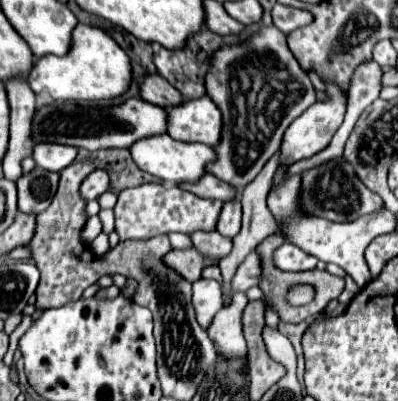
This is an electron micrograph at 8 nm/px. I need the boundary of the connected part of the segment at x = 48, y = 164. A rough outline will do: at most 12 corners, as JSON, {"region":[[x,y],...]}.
{"region":[[38,143],[34,161],[46,171],[60,173],[78,149]]}

